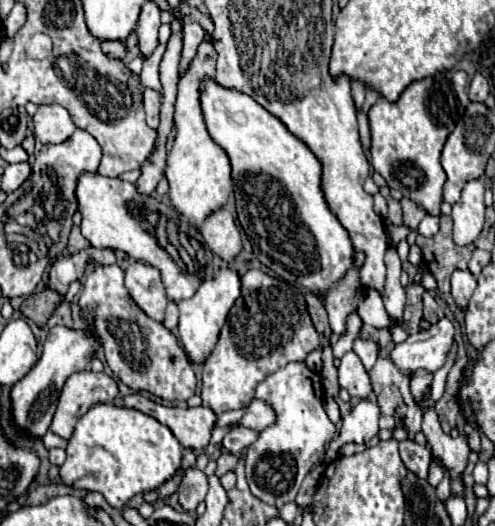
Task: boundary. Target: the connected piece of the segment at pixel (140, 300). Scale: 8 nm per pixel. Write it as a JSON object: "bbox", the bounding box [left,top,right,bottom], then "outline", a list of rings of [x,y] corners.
{"bbox":[126,263,168,321],"outline":[[[132,263],[126,269],[126,289],[136,305],[154,321],[164,319],[164,309],[168,305],[168,297],[160,279],[158,269],[146,263]]]}

